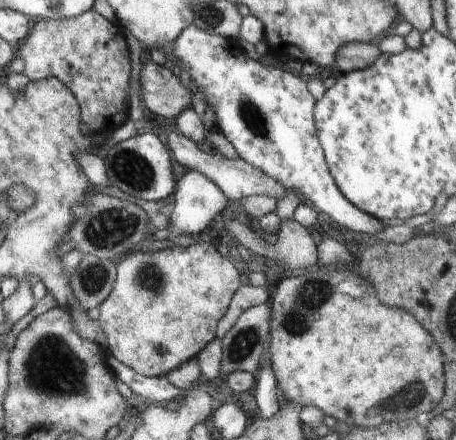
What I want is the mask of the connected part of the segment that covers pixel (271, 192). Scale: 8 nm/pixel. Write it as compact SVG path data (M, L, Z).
M168 133L167 149L170 151L175 164L180 163L184 165L186 171L193 170L201 175L204 175L210 182L213 182L218 188L221 189L222 194L227 199L242 200L247 196L264 195L272 198L280 199L286 196L289 191L285 189L284 185L275 183L269 176L261 173L258 169L251 167L246 161L241 158L238 160L230 160L229 158L222 159L220 155L214 153L204 153L200 151L199 146L189 141L180 133Z

